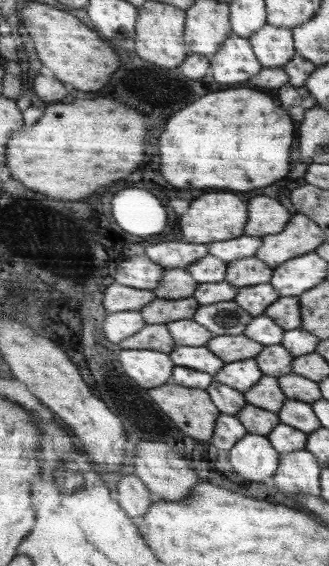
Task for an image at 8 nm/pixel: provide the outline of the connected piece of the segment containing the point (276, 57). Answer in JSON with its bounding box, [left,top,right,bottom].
[247,24,298,67]

